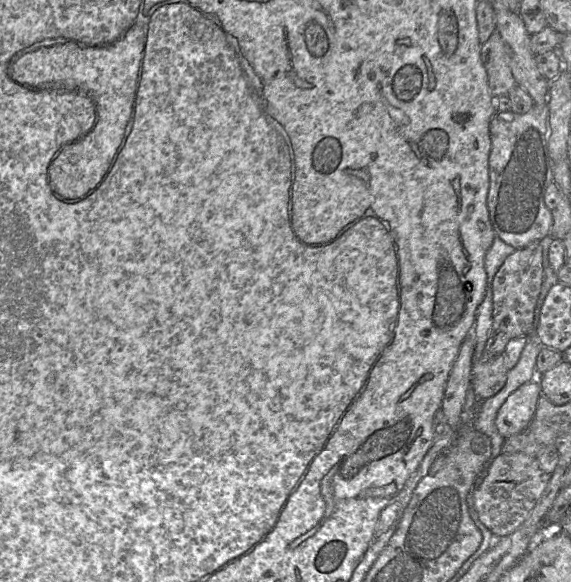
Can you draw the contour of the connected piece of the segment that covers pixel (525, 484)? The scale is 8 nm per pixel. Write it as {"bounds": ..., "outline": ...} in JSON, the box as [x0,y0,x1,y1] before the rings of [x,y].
{"bounds":[473,453,550,538],"outline":[[[501,453],[490,464],[486,477],[473,488],[479,520],[498,538],[512,534],[526,521],[546,490],[550,477],[540,468],[535,456]]]}

